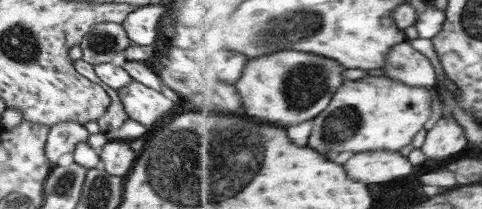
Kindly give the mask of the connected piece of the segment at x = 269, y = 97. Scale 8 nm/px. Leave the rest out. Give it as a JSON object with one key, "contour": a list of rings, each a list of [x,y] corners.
{"contour":[[[285,49],[248,61],[244,75],[237,81],[244,96],[244,114],[263,118],[277,126],[301,124],[323,114],[337,91],[346,83],[347,67],[334,58],[320,54]]]}

